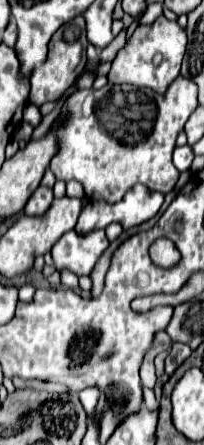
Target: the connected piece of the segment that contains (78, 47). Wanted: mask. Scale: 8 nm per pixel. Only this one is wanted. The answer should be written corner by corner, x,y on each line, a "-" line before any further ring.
77,16
75,20
69,20
67,24
63,24
63,28
59,28
59,32
55,32
55,36
51,38
51,44
49,44
47,60
43,64
39,64
39,68
35,68
35,72
31,72
31,76
29,76
29,80
31,80
29,102
33,102
35,106
41,106
45,102
57,102
63,96
63,92
75,82
77,74
81,72
85,40
87,38
85,38
85,20
83,20
83,16

